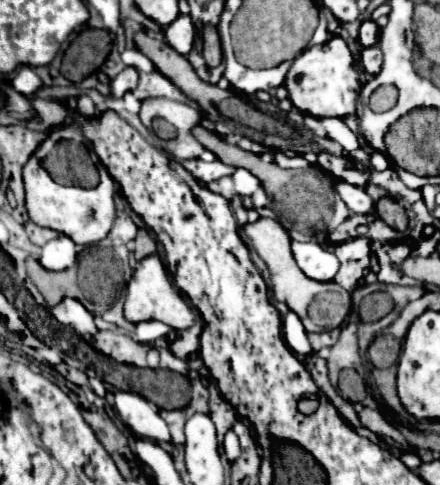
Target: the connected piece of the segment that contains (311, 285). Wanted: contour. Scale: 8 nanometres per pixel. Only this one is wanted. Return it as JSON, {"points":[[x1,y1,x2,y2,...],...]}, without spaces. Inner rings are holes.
{"points":[[260,217,256,223,250,223,243,227,243,233,245,239,249,242,249,249,254,250,260,257,262,261,268,265,270,273,272,273,272,293,274,293,274,299,276,301,284,301,298,317,300,321,304,323,306,331,324,331,322,327,314,325,308,317,308,305,310,301,322,293,322,291,330,291,330,289,340,289,336,283,316,283,314,279,308,279,300,267,296,267,296,261,294,261,294,255,292,255,292,249,290,249,290,235,288,231,276,221,276,219,268,219,268,217]]}

